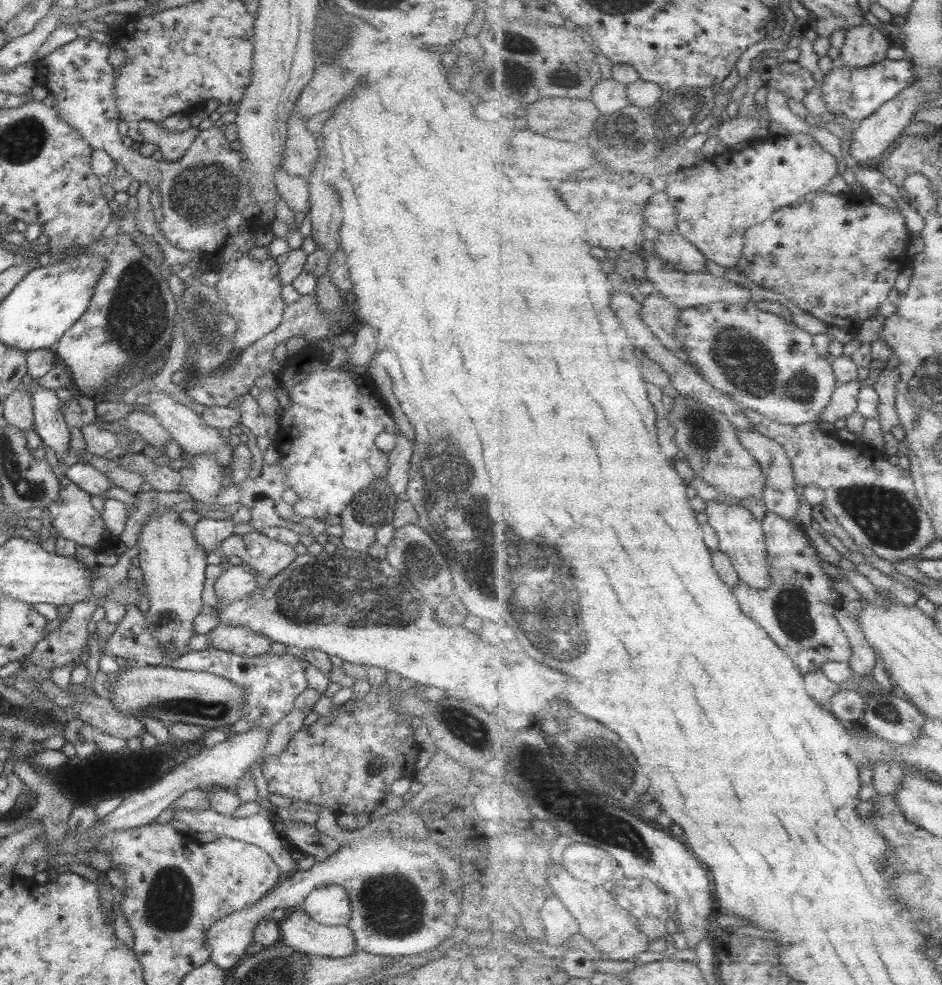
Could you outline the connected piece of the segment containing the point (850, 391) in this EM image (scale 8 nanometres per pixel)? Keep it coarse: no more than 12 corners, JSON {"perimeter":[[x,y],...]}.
{"perimeter":[[862,383],[837,385],[821,419],[834,423],[857,412]]}

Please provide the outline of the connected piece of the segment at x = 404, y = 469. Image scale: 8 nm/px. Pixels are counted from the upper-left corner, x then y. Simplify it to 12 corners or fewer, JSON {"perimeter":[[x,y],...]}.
{"perimeter":[[395,428],[383,480],[399,497],[406,492],[412,446]]}

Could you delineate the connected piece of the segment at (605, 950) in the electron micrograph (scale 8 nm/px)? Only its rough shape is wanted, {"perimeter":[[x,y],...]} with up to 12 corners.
{"perimeter":[[551,862],[549,882],[587,947],[629,962],[649,951],[637,918],[603,885]]}

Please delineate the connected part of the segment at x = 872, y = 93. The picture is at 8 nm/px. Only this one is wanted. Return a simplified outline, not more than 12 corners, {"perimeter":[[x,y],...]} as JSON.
{"perimeter":[[913,60],[822,78],[830,112],[863,121],[917,81]]}

